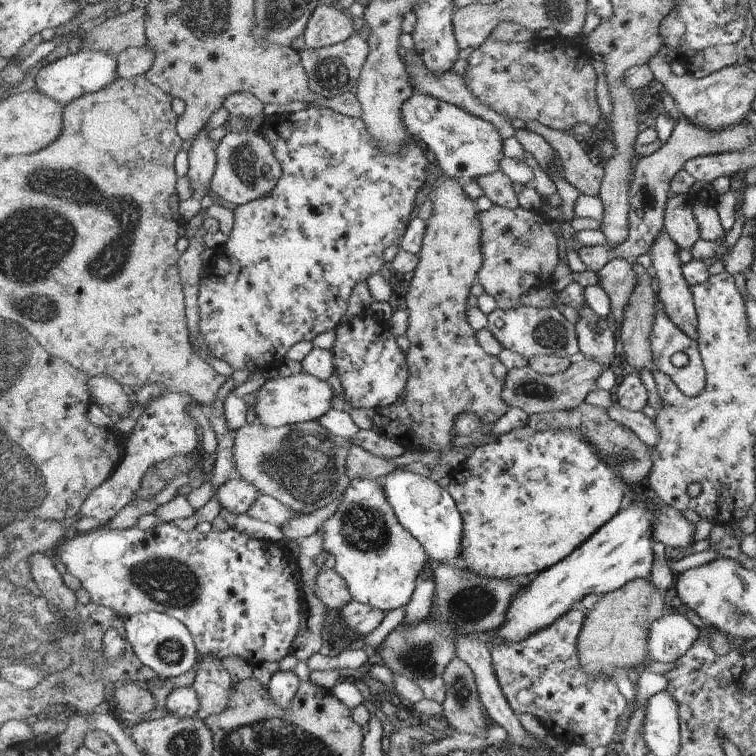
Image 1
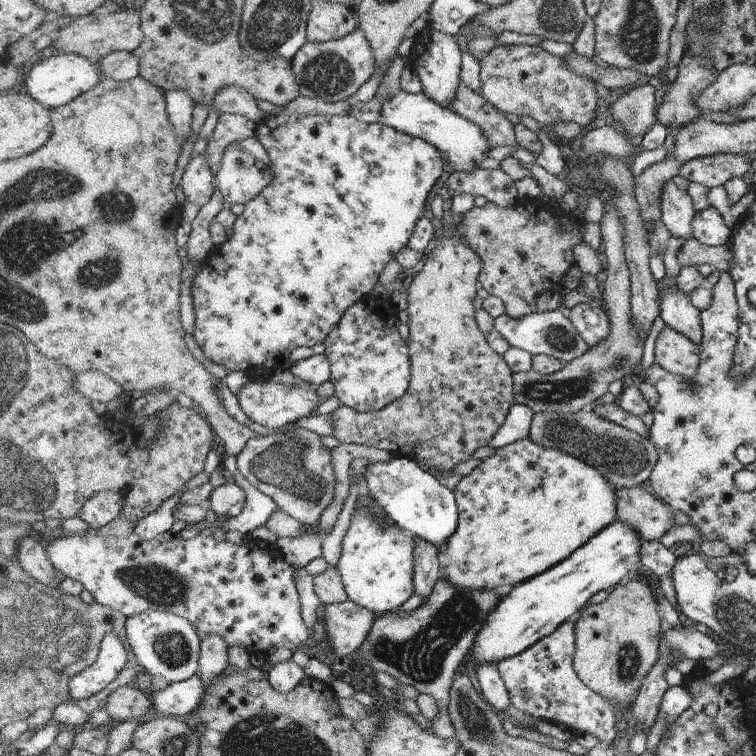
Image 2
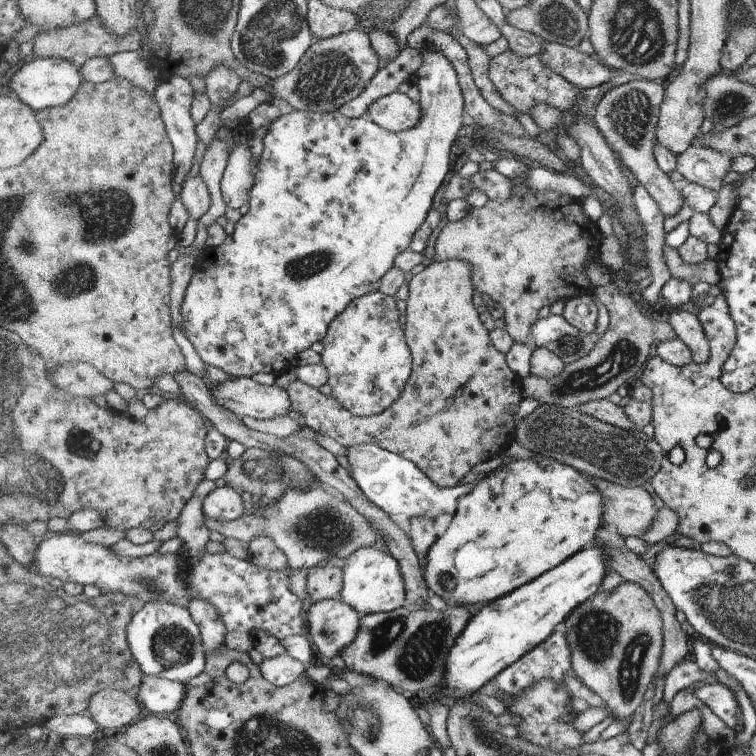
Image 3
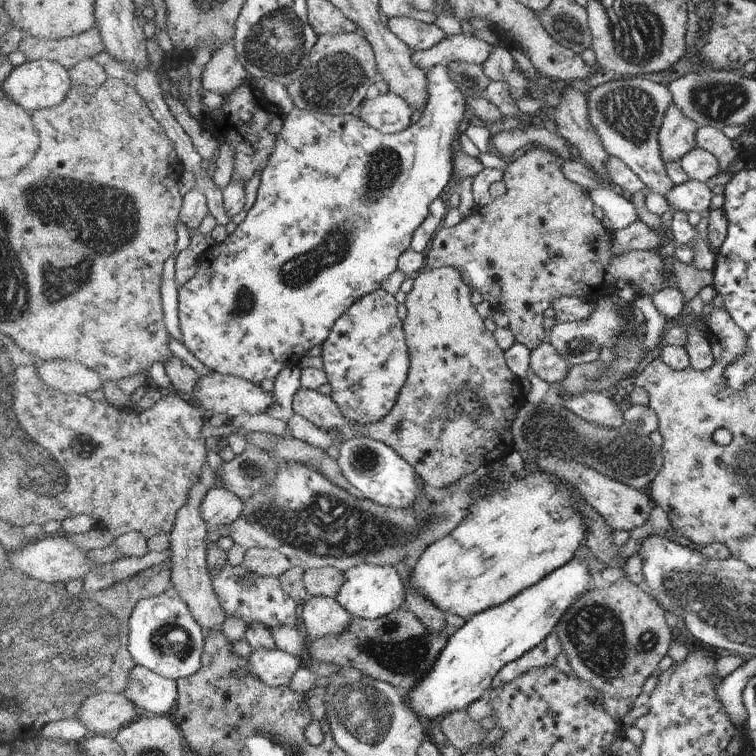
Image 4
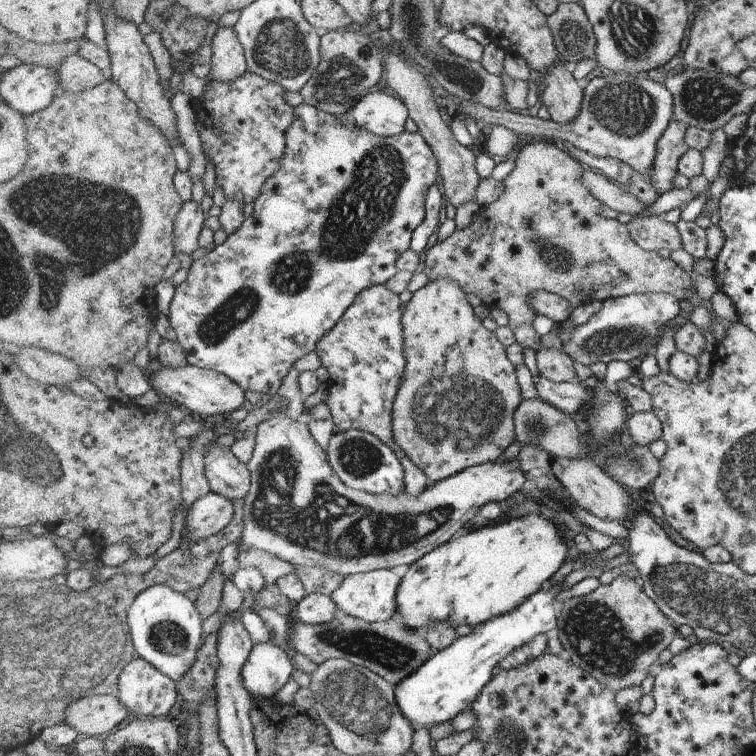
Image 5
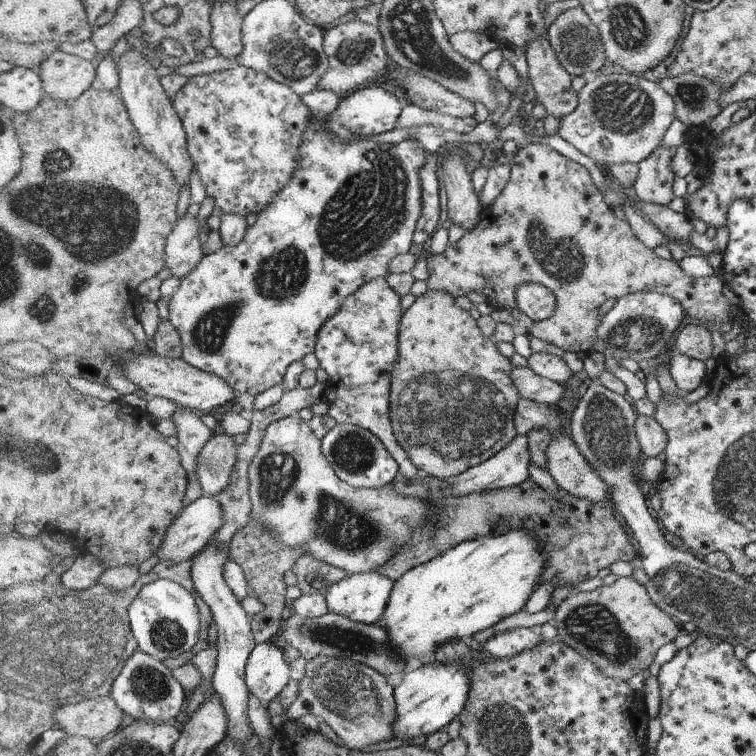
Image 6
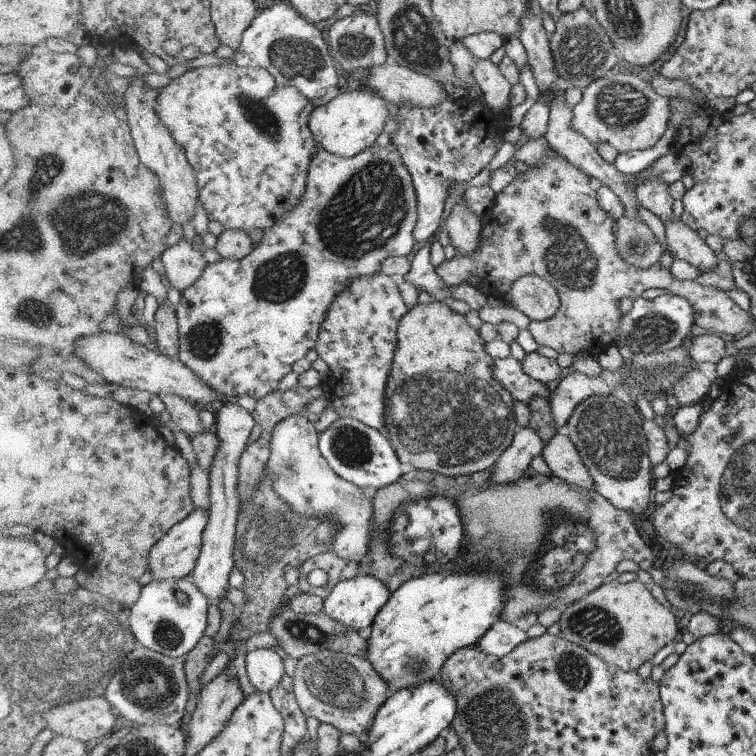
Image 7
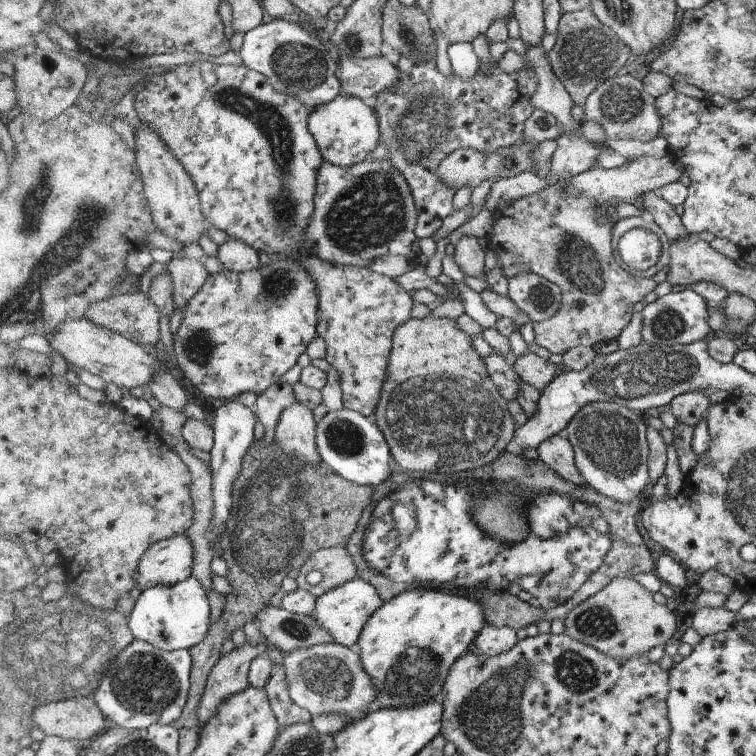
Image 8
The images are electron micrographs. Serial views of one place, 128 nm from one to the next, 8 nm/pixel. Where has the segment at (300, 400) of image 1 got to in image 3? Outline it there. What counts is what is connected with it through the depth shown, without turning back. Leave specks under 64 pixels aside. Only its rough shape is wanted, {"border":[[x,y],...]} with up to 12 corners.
{"border":[[250,377],[212,390],[233,414],[257,420],[288,415],[286,389]]}

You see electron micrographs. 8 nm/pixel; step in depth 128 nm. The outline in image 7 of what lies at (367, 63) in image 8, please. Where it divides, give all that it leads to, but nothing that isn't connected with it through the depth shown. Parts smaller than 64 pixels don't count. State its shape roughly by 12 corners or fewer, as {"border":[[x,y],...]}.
{"border":[[397,63],[369,70],[363,88],[391,107],[422,109],[448,96],[434,78]]}

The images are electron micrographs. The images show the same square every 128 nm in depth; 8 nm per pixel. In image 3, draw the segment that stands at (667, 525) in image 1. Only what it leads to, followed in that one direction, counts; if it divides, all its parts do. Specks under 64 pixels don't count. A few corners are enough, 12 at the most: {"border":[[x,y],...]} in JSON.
{"border":[[604,480],[604,522],[624,539],[656,519],[652,494]]}

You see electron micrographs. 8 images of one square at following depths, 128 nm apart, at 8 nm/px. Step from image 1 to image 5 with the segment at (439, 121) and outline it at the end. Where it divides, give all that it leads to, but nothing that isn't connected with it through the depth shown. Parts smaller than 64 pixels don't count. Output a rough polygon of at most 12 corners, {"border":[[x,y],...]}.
{"border":[[370,92],[350,119],[376,136],[404,131],[409,108],[386,92]]}

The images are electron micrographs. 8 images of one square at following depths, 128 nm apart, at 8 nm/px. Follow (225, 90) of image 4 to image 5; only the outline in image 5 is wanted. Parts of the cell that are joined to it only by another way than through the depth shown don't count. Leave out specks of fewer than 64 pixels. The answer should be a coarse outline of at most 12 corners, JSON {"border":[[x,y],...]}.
{"border":[[232,26],[212,42],[210,79],[236,80],[247,71]]}

